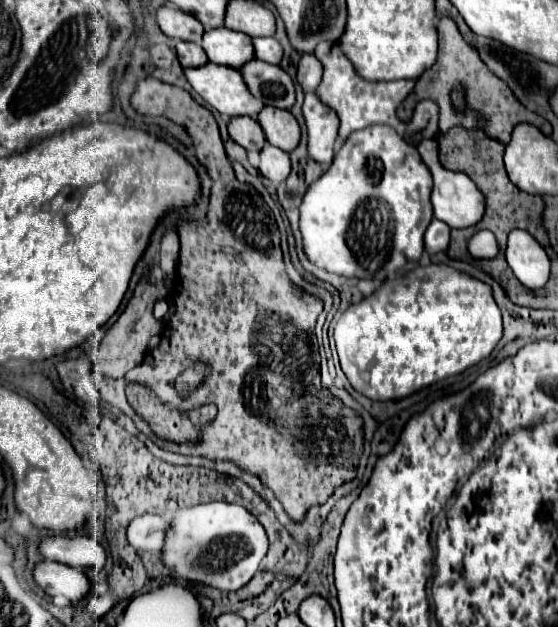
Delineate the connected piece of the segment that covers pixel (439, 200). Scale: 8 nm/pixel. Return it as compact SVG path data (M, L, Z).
M436 138L423 139L418 146L418 151L423 162L433 174L433 194L431 194L431 204L433 204L433 216L437 220L447 222L451 228L469 228L475 226L483 214L485 214L485 196L481 190L475 186L475 182L463 174L463 172L451 172L443 168L438 160L438 143Z

